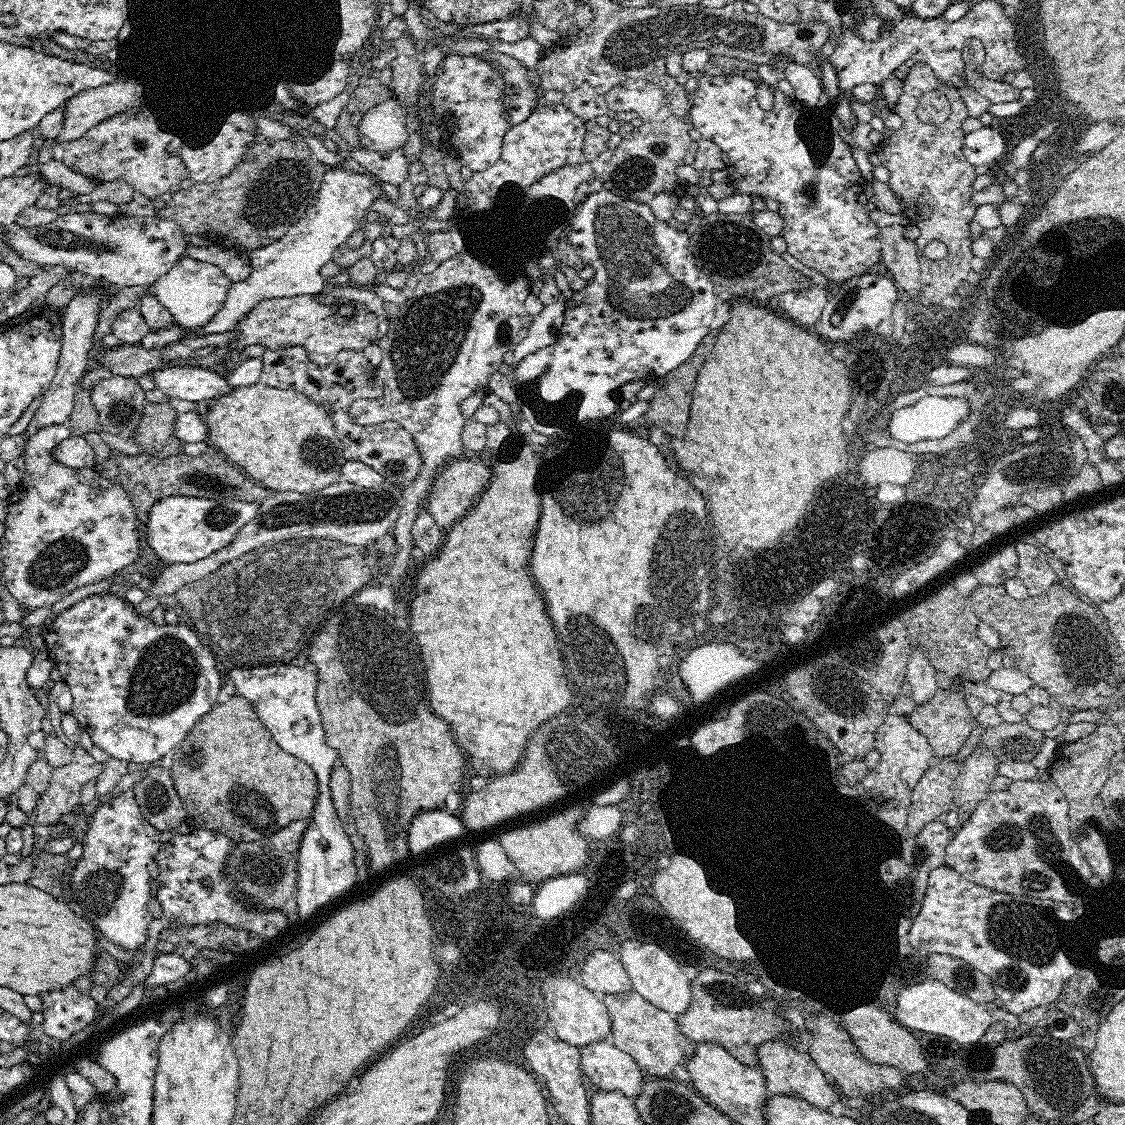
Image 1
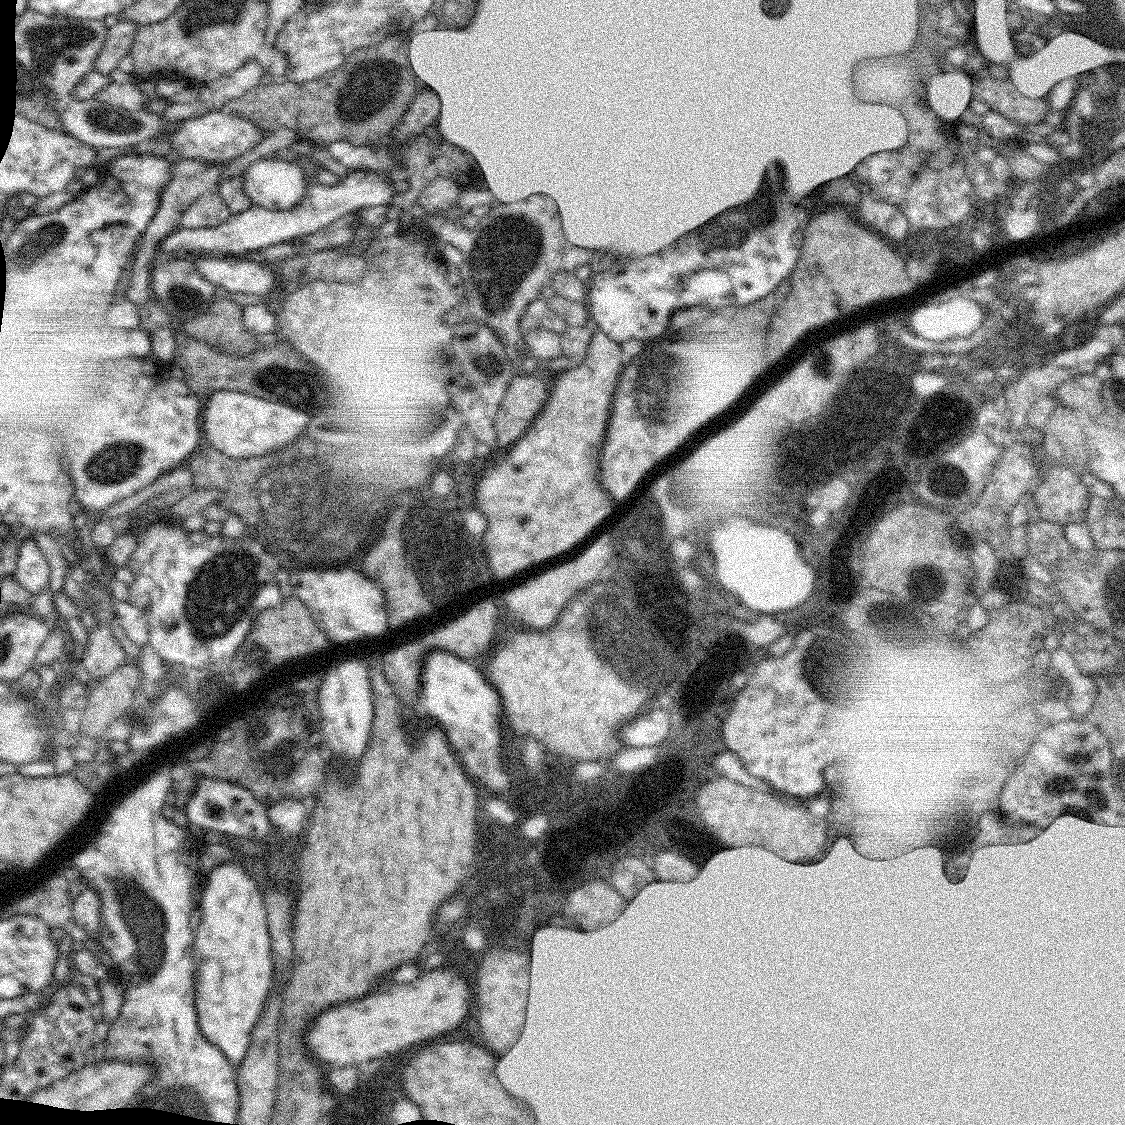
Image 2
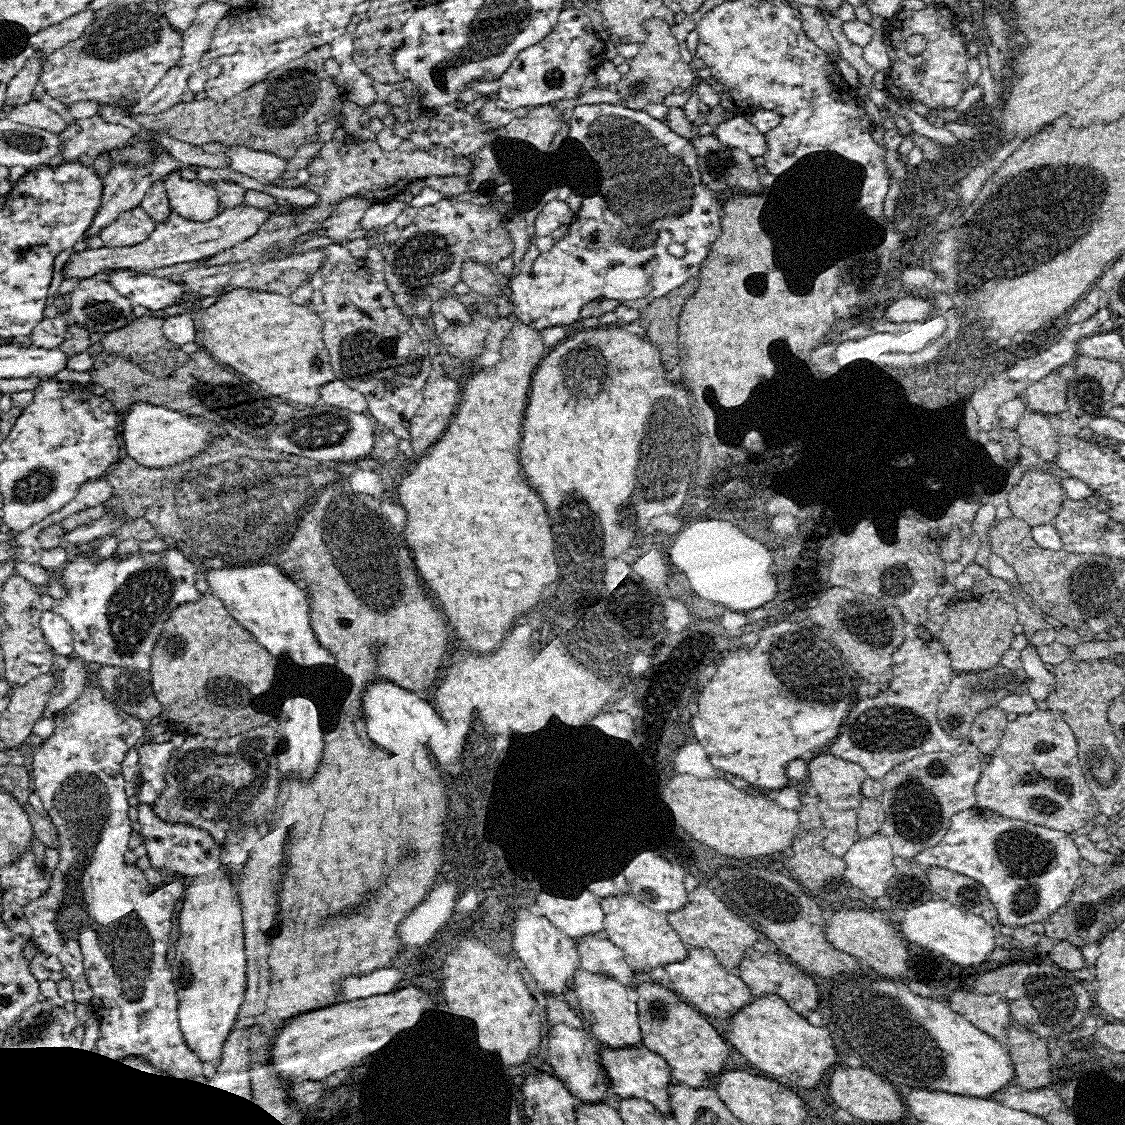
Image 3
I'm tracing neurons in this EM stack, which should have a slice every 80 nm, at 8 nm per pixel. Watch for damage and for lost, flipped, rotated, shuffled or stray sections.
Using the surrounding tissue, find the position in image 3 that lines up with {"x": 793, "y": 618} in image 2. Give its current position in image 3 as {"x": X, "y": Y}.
{"x": 761, "y": 617}

